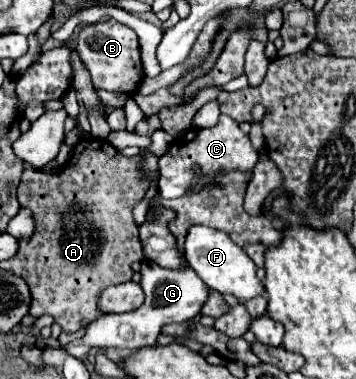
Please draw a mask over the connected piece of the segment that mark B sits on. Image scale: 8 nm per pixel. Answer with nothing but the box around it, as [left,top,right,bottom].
[76,18,144,94]

